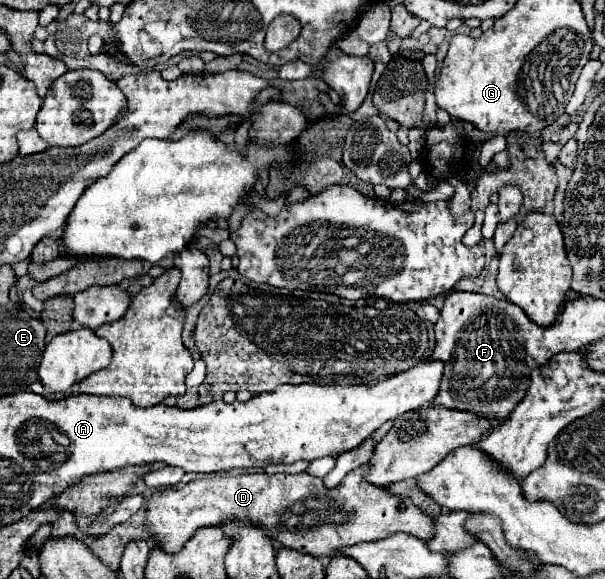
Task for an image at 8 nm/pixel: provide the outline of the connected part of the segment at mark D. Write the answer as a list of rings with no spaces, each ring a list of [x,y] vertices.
[[[361,465],[361,469],[351,471],[345,475],[345,479],[339,483],[339,487],[325,491],[325,485],[321,479],[311,477],[307,473],[299,475],[285,475],[285,473],[249,473],[249,475],[237,475],[237,477],[211,477],[211,479],[197,479],[181,489],[161,489],[155,491],[147,499],[147,517],[145,517],[145,529],[149,531],[151,539],[157,543],[159,549],[165,553],[177,553],[191,535],[201,527],[219,527],[229,521],[251,521],[253,525],[261,527],[269,539],[275,539],[283,543],[287,549],[295,549],[299,553],[309,553],[313,557],[329,557],[337,547],[343,545],[355,545],[355,543],[371,543],[377,539],[385,539],[393,533],[409,533],[419,539],[427,539],[433,535],[433,519],[425,513],[417,511],[413,503],[405,497],[389,495],[383,487],[373,487],[371,483],[363,481],[367,465]]]

